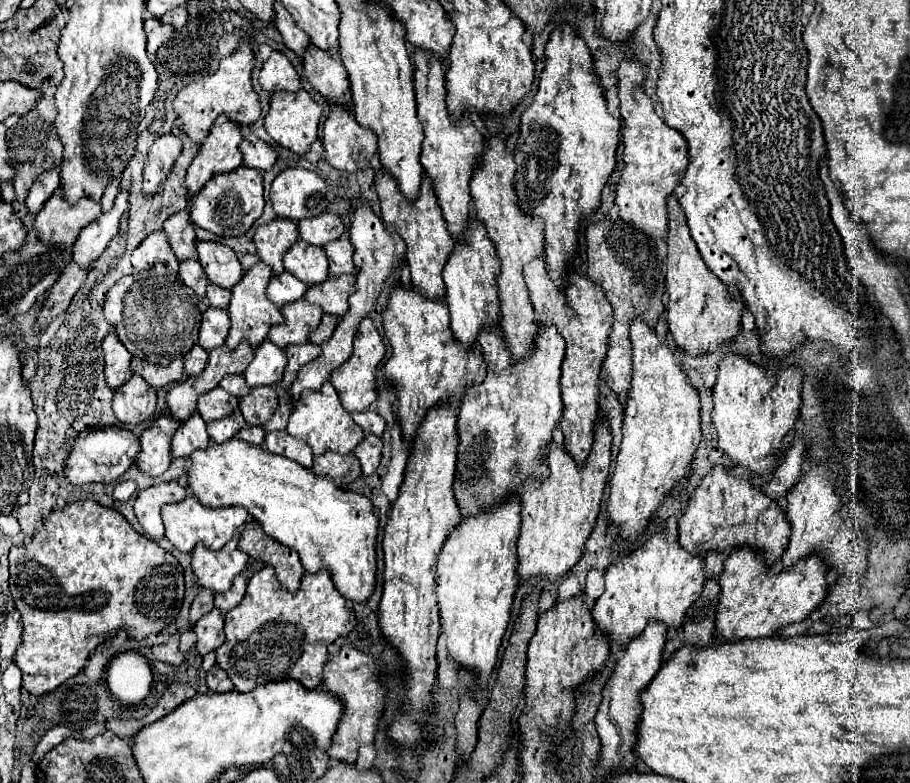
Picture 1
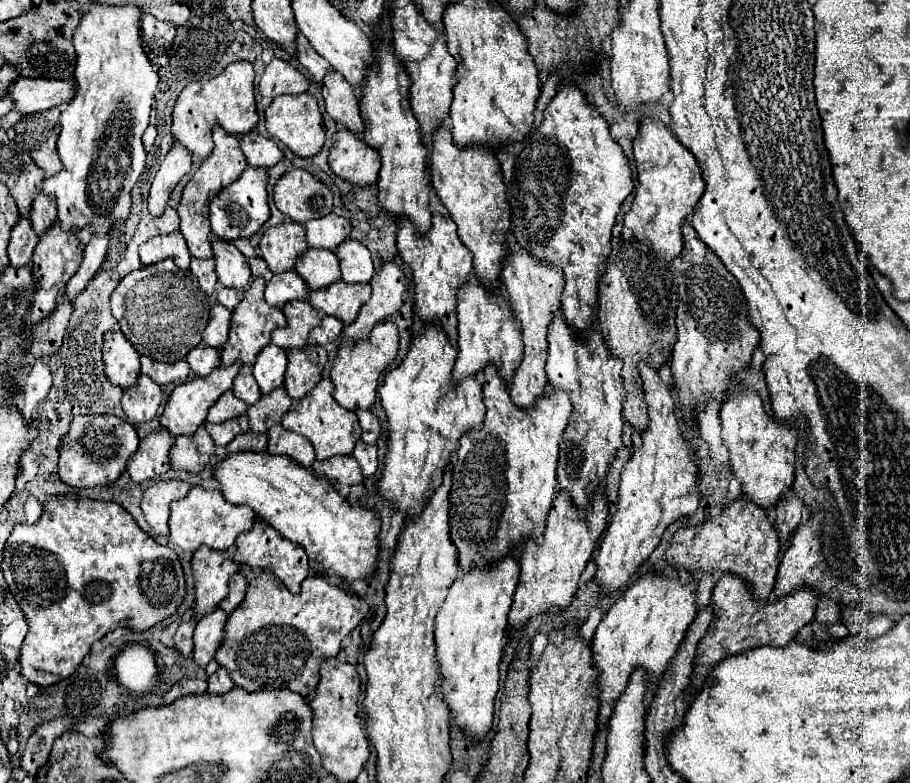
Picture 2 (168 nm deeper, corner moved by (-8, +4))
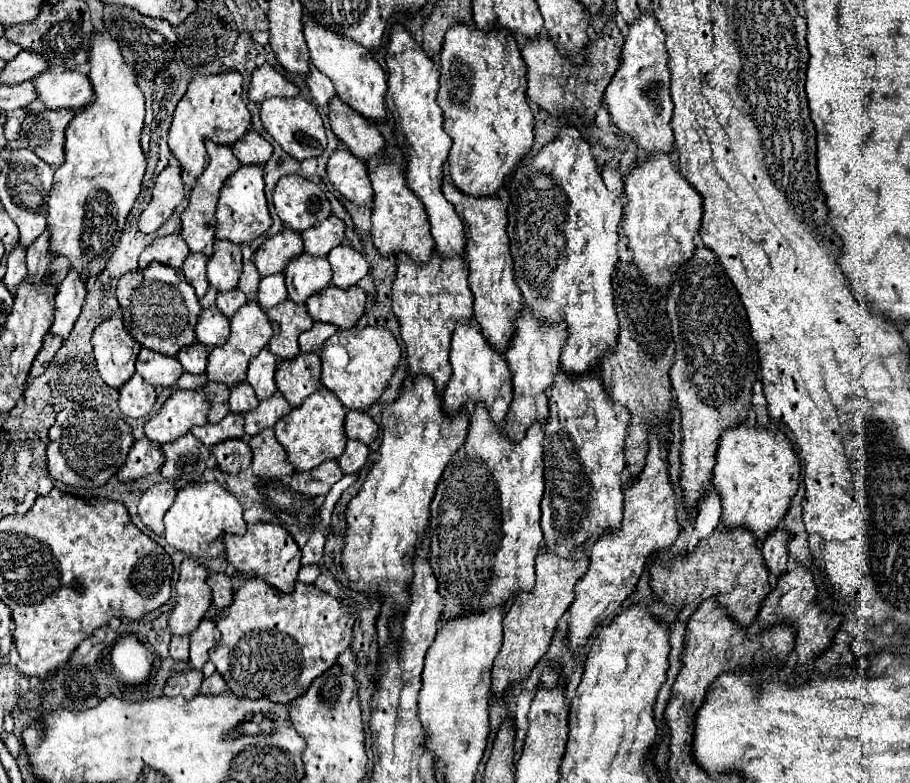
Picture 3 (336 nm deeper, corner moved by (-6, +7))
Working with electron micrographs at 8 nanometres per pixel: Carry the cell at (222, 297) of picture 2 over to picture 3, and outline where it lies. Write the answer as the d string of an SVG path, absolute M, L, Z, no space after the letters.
M232 289L232 291L224 291L224 293L218 293L216 297L216 307L230 319L234 317L234 313L246 305L248 299L244 293L240 293L240 289Z

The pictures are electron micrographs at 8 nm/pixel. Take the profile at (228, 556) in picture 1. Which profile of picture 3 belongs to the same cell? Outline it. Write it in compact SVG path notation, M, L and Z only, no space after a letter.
M186 557L180 567L180 577L176 583L176 605L170 613L168 627L172 635L190 635L204 619L212 595L206 585L208 569L198 561Z

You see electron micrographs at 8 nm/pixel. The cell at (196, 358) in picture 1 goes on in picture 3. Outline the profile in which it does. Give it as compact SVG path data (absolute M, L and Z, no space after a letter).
M194 341L192 345L184 347L184 349L178 353L178 361L182 363L182 367L184 367L188 373L198 375L198 373L204 373L204 371L206 371L208 353L210 353L210 349L208 349L206 345L202 345L200 341Z

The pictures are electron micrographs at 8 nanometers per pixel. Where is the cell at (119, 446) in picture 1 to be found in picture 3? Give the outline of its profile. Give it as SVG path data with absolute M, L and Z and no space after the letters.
M106 405L62 409L48 431L48 473L52 479L66 485L86 489L102 487L110 477L118 473L122 463L126 461L132 443L134 437L130 425Z

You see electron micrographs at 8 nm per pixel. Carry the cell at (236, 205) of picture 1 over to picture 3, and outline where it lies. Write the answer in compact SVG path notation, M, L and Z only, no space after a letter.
M242 165L232 177L228 177L228 181L224 181L224 189L220 191L220 199L218 199L216 219L218 219L216 237L238 245L252 243L272 227L272 217L268 213L260 165Z

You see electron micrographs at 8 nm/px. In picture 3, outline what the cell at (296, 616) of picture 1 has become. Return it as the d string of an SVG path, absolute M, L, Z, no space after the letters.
M250 579L244 581L234 593L232 605L214 617L222 639L210 651L210 661L216 665L216 671L224 677L226 685L236 697L268 697L276 703L290 703L292 699L300 697L318 675L328 671L336 663L338 655L350 647L354 621L356 617L342 607L338 599L320 591L316 585L298 581L294 593L286 595L262 579Z

